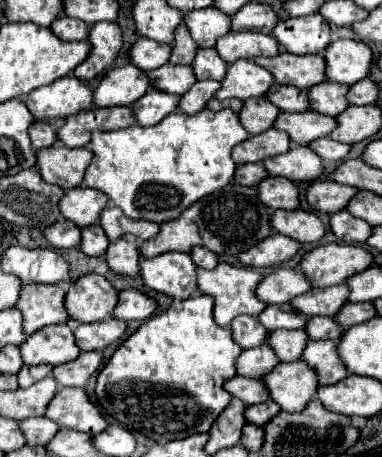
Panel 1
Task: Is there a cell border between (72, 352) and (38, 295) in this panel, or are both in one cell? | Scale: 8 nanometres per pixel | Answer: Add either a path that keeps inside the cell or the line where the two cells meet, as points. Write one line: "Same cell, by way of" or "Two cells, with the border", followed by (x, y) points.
Two cells, with the border (27, 337), (34, 334), (34, 332), (37, 332), (40, 328), (49, 325), (70, 322)

